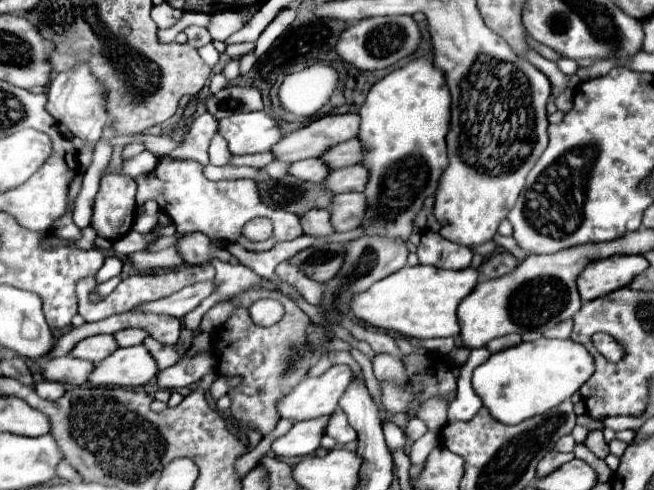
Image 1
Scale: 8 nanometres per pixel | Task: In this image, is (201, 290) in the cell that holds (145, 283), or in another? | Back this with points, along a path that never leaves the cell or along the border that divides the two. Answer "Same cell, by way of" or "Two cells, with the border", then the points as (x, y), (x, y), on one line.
Two cells, with the border (146, 303), (172, 296), (175, 292), (179, 292), (180, 289), (186, 288), (188, 285), (215, 279)

